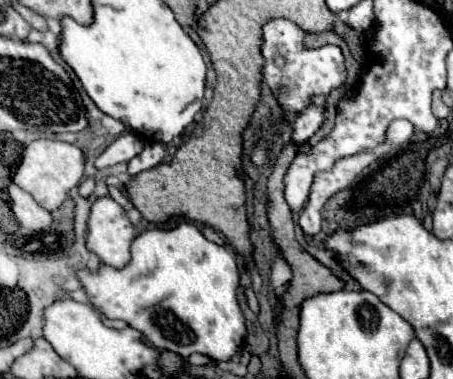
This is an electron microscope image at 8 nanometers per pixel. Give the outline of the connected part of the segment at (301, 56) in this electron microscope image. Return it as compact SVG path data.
M284 17L268 19L262 27L260 53L264 57L264 65L260 73L262 81L272 89L278 107L282 109L282 121L294 127L290 143L304 143L322 127L324 109L316 107L312 97L318 93L330 93L346 83L346 65L340 47L324 45L318 49L308 49L304 45L304 35L306 33L296 23Z

